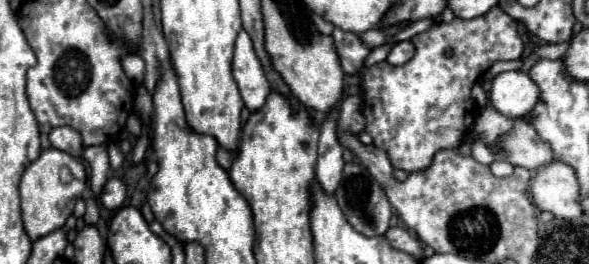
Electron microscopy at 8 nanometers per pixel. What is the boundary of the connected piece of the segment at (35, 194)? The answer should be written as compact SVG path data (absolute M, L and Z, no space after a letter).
M47 147L41 151L39 159L35 159L21 177L21 211L27 235L35 241L55 229L61 229L67 217L73 213L75 201L85 191L85 167L81 161L71 157L65 151Z

